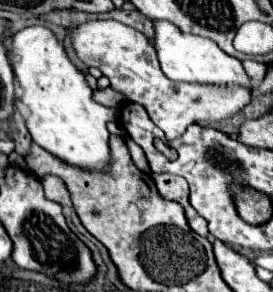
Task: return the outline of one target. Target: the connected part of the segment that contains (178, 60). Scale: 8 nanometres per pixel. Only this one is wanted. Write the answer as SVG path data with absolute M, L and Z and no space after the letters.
M154 20L152 24L154 24L154 48L160 60L160 68L170 80L200 82L200 84L240 84L240 86L256 90L248 74L244 72L242 62L222 52L212 40L184 34L166 20Z

